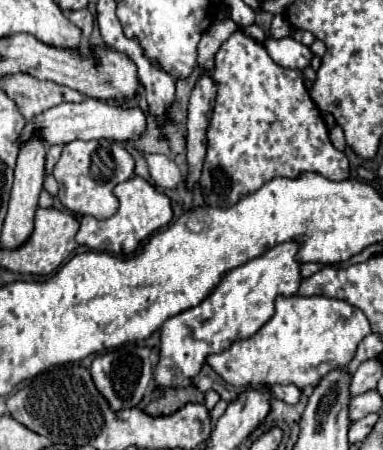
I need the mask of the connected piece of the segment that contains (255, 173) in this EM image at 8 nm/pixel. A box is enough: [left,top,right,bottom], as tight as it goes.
[199,30,349,208]

